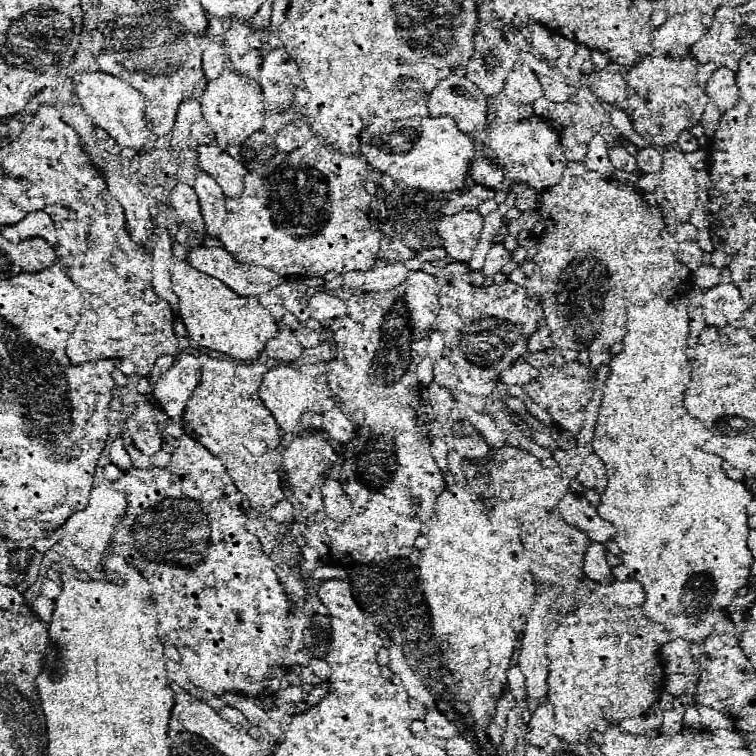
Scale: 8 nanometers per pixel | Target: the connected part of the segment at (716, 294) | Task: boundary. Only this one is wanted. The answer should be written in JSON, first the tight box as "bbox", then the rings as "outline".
{"bbox":[700,282,746,326],"outline":[[[718,282],[702,292],[700,308],[706,324],[710,326],[738,326],[738,318],[742,310],[746,310],[746,304],[742,302],[738,288],[732,282]]]}

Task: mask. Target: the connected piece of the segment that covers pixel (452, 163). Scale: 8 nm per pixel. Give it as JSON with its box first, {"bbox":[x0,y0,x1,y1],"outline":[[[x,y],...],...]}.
{"bbox":[358,114,472,192],"outline":[[[444,114],[412,118],[406,122],[370,118],[358,136],[358,148],[374,170],[426,192],[454,192],[460,186],[464,166],[472,156],[470,140],[460,134],[454,120]]]}

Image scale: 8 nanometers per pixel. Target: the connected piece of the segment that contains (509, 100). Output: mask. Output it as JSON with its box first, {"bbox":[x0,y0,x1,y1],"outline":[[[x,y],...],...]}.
{"bbox":[504,66,542,106],"outline":[[[518,66],[506,76],[504,82],[504,104],[510,106],[532,106],[542,98],[542,86],[532,70]]]}

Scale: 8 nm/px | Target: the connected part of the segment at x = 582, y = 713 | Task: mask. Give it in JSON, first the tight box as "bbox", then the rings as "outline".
{"bbox":[546,578,668,742],"outline":[[[628,578],[624,582],[598,582],[594,586],[594,594],[582,602],[572,614],[566,614],[558,628],[548,634],[548,662],[550,662],[550,678],[546,684],[546,700],[556,706],[556,722],[552,726],[552,734],[562,740],[580,740],[586,742],[594,724],[602,718],[612,718],[620,722],[624,716],[642,716],[654,706],[654,700],[660,692],[662,682],[662,664],[658,664],[658,646],[668,640],[666,628],[648,618],[642,612],[642,604],[646,600],[646,592],[642,590],[642,582],[638,578]]]}

